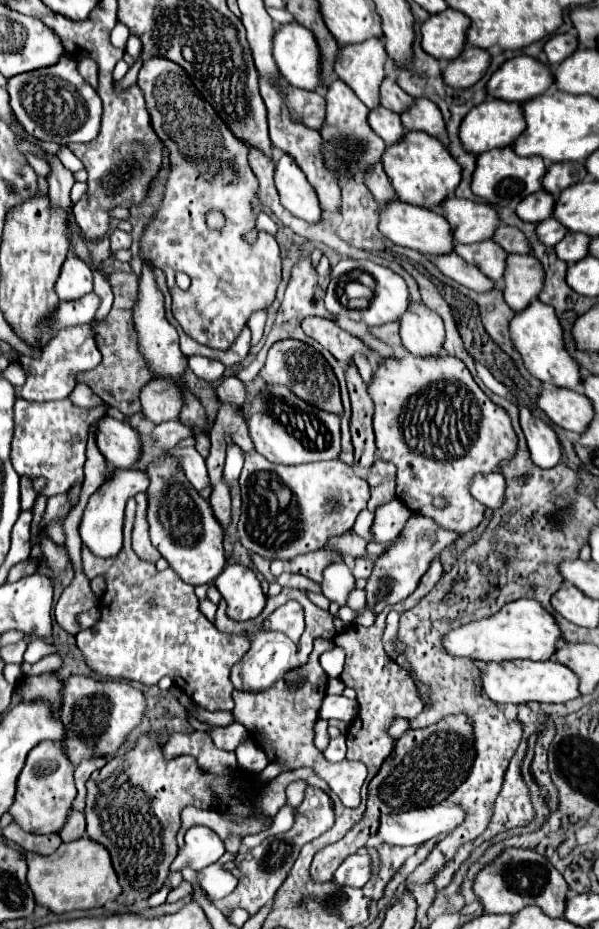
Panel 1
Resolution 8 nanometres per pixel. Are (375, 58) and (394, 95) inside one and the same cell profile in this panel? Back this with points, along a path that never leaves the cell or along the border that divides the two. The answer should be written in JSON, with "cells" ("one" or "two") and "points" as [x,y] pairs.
{"cells":"two","points":[[381,105],[380,86],[382,85],[382,82],[387,78],[385,73],[385,64],[386,60],[389,58]]}

